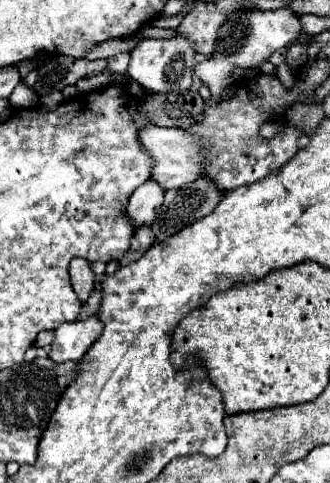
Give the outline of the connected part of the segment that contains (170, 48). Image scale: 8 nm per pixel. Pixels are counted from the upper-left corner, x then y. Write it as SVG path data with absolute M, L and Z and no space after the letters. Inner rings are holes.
M182 37L174 39L144 39L136 45L136 49L130 53L130 65L128 75L146 91L168 95L178 93L184 95L190 91L192 85L192 67L194 67L194 47Z

